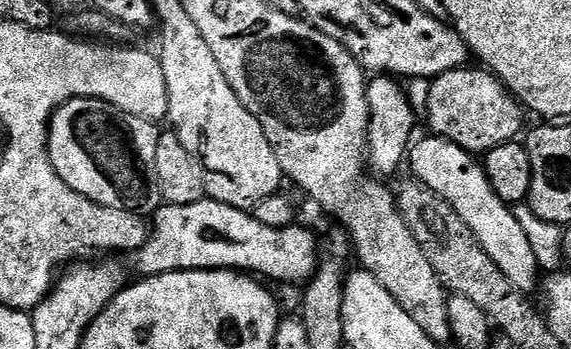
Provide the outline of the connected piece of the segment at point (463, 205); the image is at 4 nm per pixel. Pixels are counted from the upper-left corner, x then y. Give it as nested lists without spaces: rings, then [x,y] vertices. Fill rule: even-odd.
[[[430,134],[427,137],[427,140],[419,139],[408,153],[408,168],[410,164],[414,171],[413,179],[431,188],[437,196],[444,197],[454,207],[472,234],[476,234],[484,250],[488,250],[488,258],[500,266],[504,278],[508,278],[516,290],[533,293],[533,288],[538,284],[540,265],[532,251],[531,233],[526,233],[525,226],[514,217],[515,209],[499,198],[496,190],[492,190],[486,169],[475,153],[465,152],[451,140],[443,140],[440,136]]]

